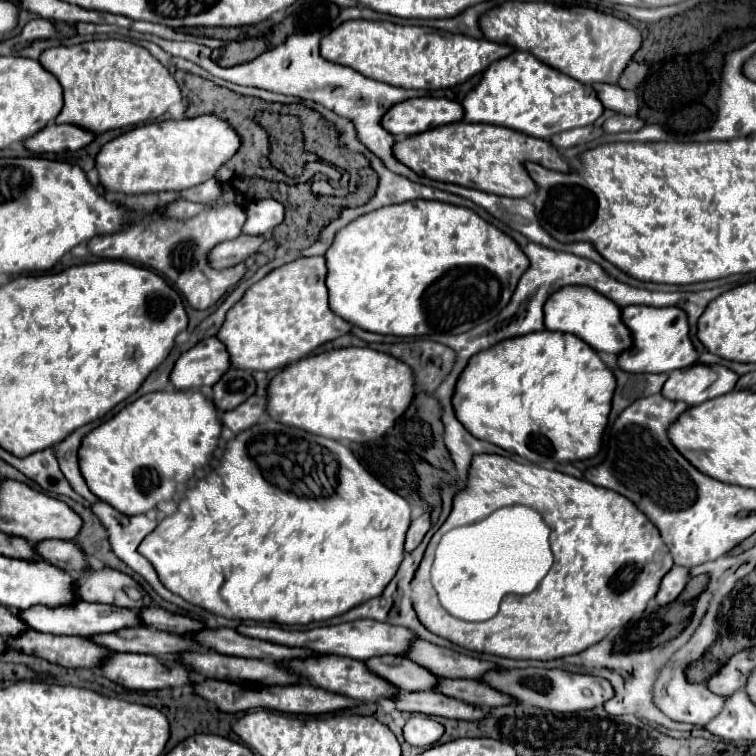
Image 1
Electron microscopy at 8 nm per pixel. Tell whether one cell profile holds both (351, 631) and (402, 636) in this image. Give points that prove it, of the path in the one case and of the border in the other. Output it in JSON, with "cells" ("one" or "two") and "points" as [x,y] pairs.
{"cells":"one","points":[[382,644]]}

